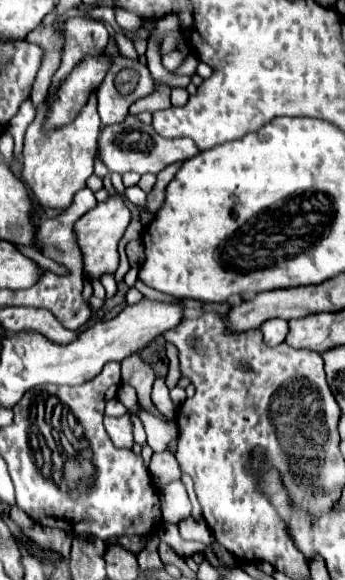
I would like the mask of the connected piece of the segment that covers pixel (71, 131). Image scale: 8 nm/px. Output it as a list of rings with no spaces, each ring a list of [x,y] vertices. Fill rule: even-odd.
[[[95,93],[89,103],[81,109],[77,119],[61,129],[45,133],[41,129],[45,119],[45,103],[37,107],[35,121],[27,127],[25,145],[23,145],[23,169],[21,181],[31,189],[33,199],[41,211],[45,209],[67,209],[73,195],[87,185],[87,179],[93,175],[93,161],[97,155],[97,135],[99,135],[99,117],[95,113]]]

